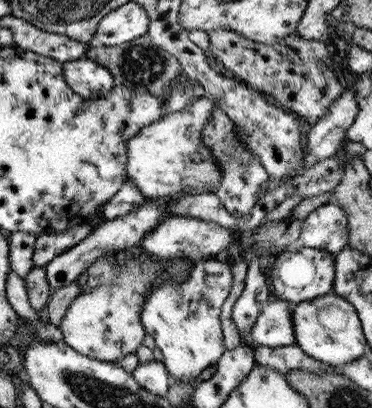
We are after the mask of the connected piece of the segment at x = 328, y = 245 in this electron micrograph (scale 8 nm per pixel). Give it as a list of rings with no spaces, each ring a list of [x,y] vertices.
[[[327,203],[313,210],[302,221],[299,240],[304,247],[326,250],[337,255],[348,241],[347,215],[335,203]]]

